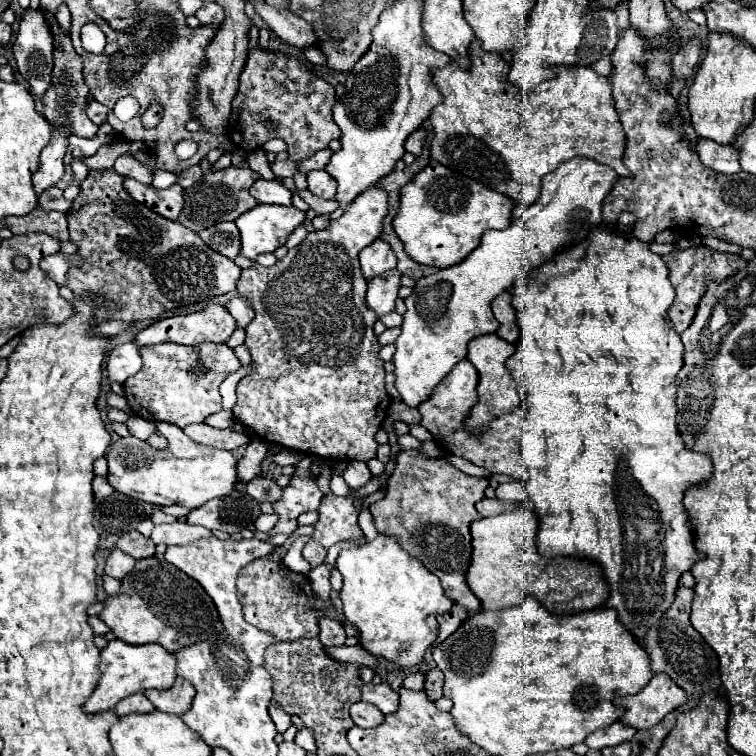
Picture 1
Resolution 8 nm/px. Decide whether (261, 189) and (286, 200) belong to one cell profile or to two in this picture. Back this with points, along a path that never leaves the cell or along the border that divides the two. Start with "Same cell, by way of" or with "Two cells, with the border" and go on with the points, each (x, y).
Same cell, by way of (272, 189)

